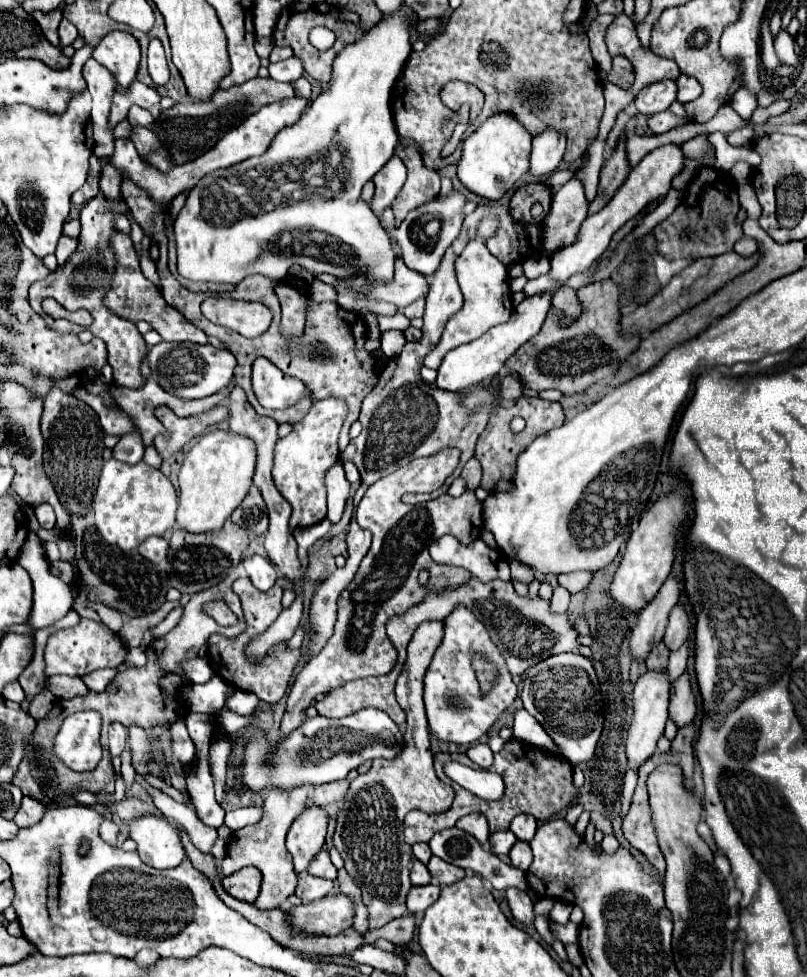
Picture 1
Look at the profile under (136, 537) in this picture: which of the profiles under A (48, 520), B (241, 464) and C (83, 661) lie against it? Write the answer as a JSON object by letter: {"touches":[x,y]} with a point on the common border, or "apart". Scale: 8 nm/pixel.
{"A":"apart","B":{"touches":[177,509]},"C":"apart"}

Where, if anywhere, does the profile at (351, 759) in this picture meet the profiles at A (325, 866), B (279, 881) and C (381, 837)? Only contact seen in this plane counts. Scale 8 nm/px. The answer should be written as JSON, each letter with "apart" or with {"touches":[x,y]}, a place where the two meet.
{"A":"apart","B":{"touches":[287,790]},"C":{"touches":[396,756]}}

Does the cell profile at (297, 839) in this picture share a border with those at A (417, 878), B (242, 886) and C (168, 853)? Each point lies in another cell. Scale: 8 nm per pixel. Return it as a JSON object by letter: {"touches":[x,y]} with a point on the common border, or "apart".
{"A":"apart","B":"apart","C":"apart"}

